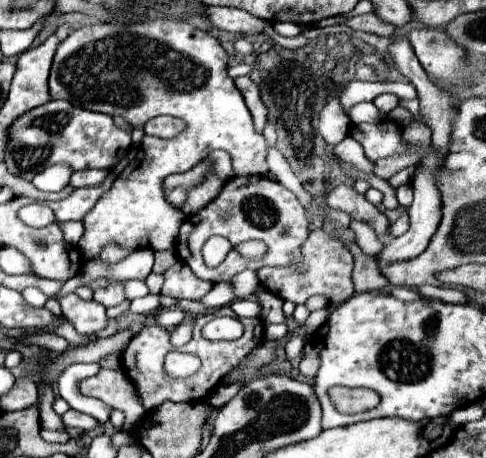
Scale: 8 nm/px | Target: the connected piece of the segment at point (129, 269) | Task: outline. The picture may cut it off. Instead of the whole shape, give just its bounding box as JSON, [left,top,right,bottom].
[77,248,153,284]

